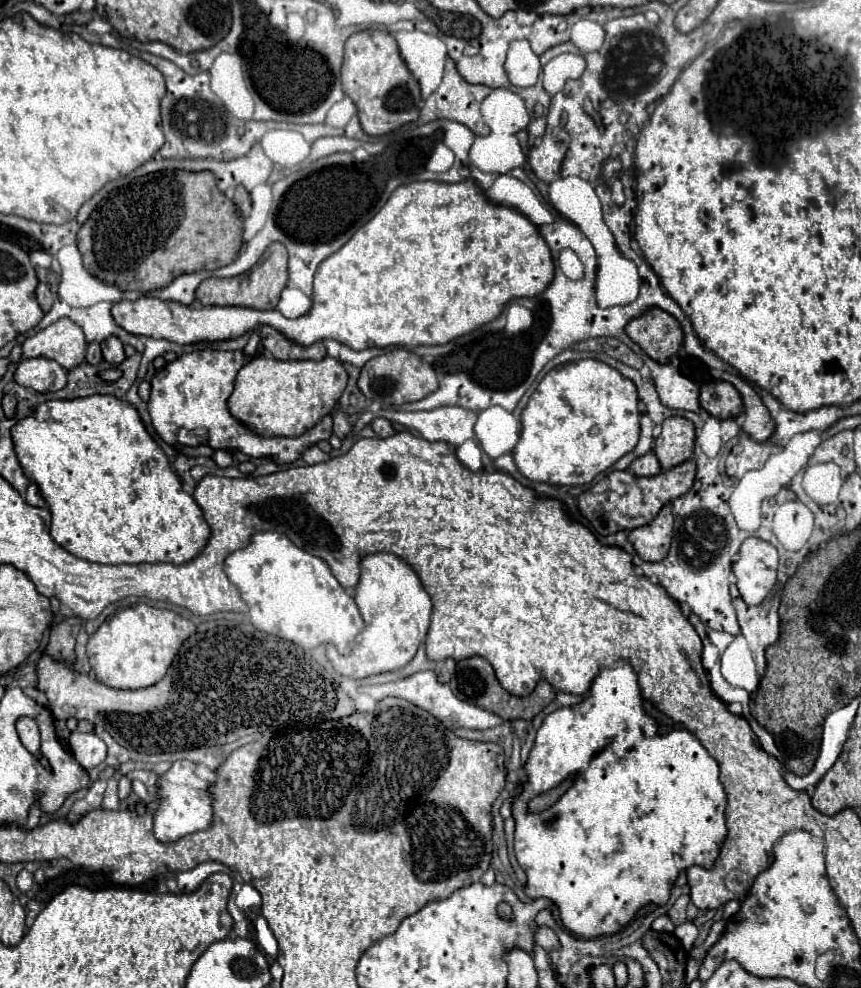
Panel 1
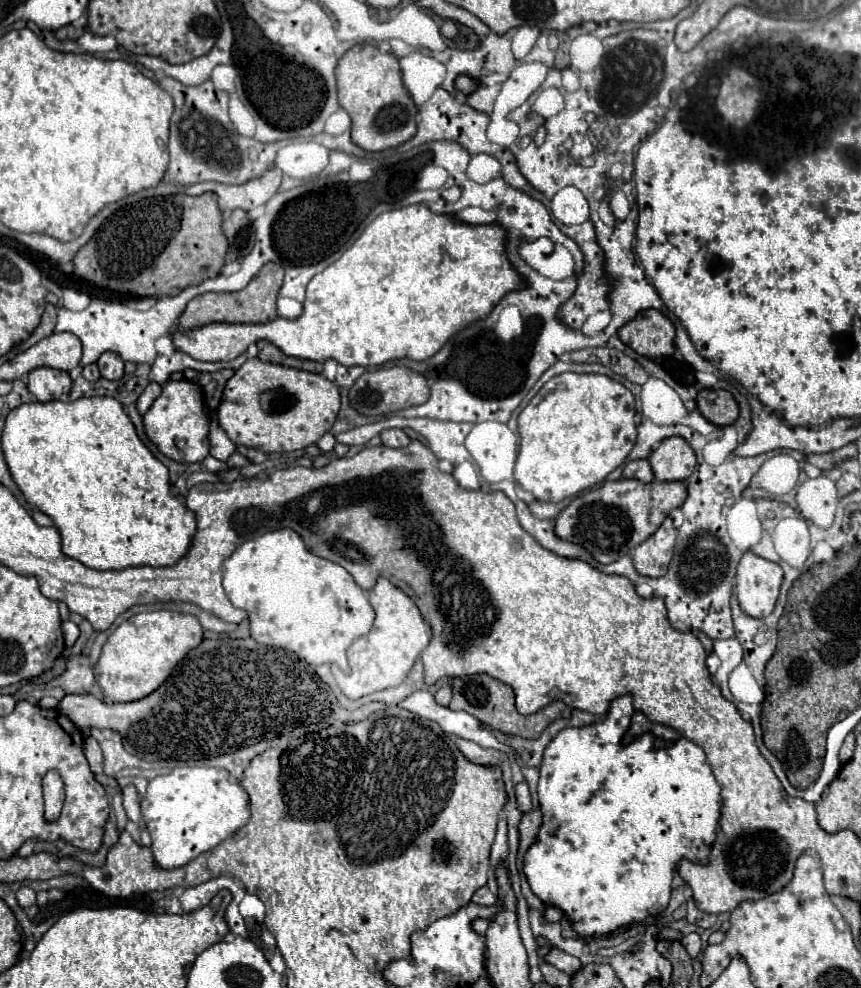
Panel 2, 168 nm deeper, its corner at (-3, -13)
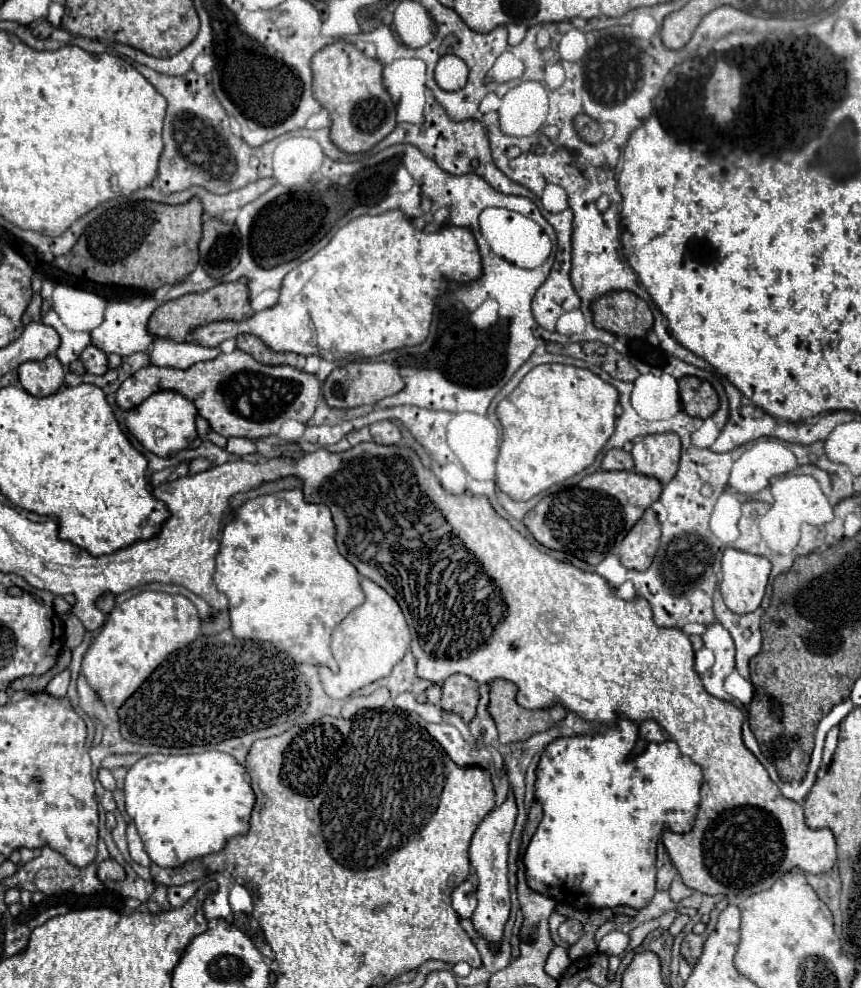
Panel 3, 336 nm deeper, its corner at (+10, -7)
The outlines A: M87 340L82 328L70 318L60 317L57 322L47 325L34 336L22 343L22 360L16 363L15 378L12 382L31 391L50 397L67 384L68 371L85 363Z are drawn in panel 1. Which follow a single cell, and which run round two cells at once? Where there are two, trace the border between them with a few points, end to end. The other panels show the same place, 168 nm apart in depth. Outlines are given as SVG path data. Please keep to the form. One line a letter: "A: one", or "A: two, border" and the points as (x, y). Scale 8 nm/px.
A: two, border (22, 359), (37, 356), (49, 357), (67, 371)

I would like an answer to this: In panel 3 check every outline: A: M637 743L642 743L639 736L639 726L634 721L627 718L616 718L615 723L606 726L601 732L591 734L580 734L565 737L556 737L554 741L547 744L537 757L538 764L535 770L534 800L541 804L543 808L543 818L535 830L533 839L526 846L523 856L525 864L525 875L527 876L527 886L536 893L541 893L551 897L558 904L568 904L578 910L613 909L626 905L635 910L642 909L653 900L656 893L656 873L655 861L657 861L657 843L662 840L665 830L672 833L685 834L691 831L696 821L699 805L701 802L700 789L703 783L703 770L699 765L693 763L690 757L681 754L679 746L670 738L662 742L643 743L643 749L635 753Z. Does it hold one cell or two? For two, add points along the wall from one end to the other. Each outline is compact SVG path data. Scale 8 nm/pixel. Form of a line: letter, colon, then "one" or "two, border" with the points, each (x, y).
A: one

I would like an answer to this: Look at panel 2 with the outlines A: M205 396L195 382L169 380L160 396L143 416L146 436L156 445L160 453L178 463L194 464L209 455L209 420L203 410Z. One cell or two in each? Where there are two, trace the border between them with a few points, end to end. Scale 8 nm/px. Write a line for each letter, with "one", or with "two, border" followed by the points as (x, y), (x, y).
A: one

